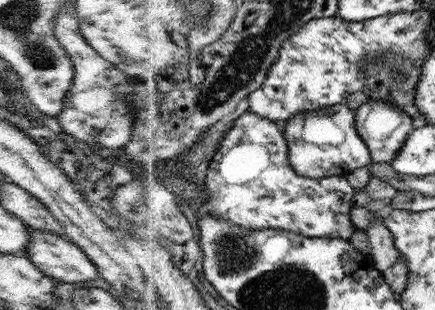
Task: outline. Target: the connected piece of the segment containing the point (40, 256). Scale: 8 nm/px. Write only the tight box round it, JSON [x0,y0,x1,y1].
[26,228,100,285]

